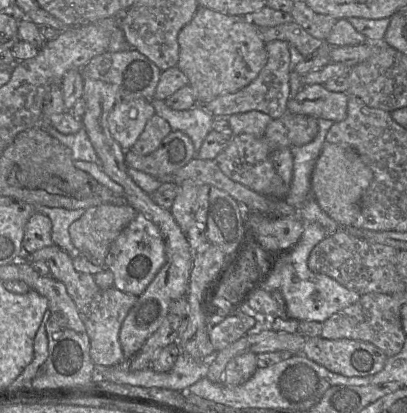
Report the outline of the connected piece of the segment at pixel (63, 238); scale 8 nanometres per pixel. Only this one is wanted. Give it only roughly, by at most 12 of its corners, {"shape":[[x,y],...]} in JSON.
{"shape":[[36,208],[51,220],[54,245],[70,255],[76,251],[69,226],[85,209]]}

